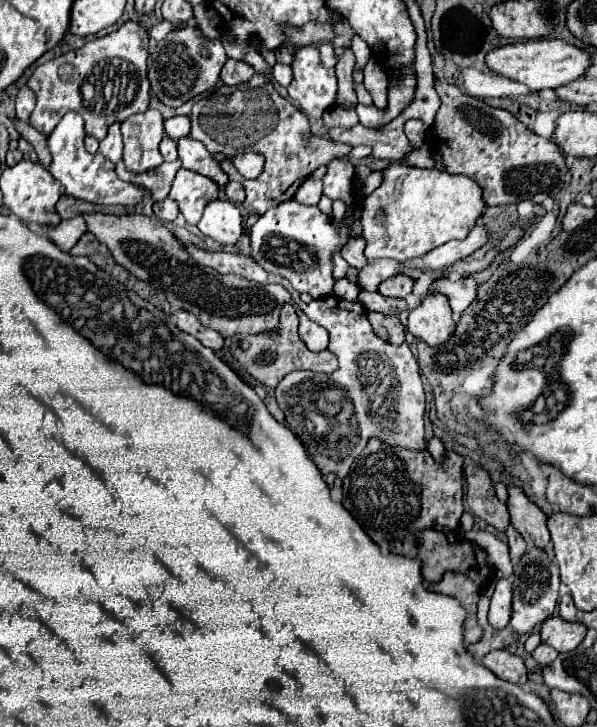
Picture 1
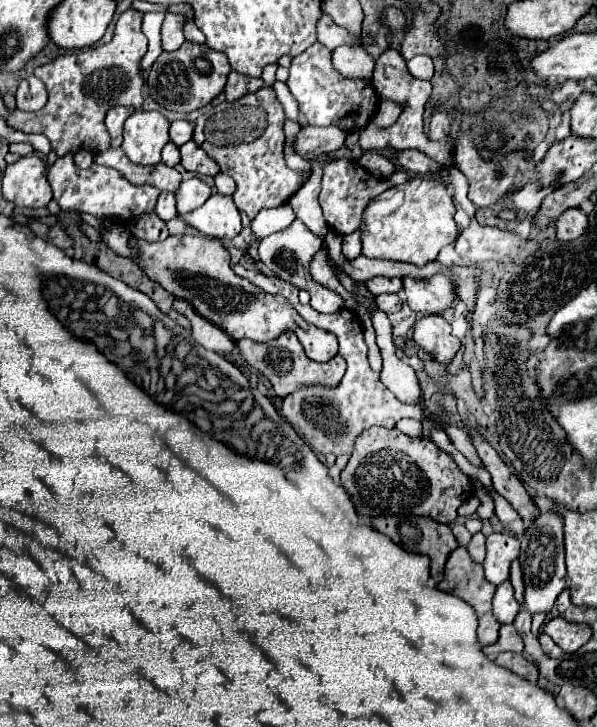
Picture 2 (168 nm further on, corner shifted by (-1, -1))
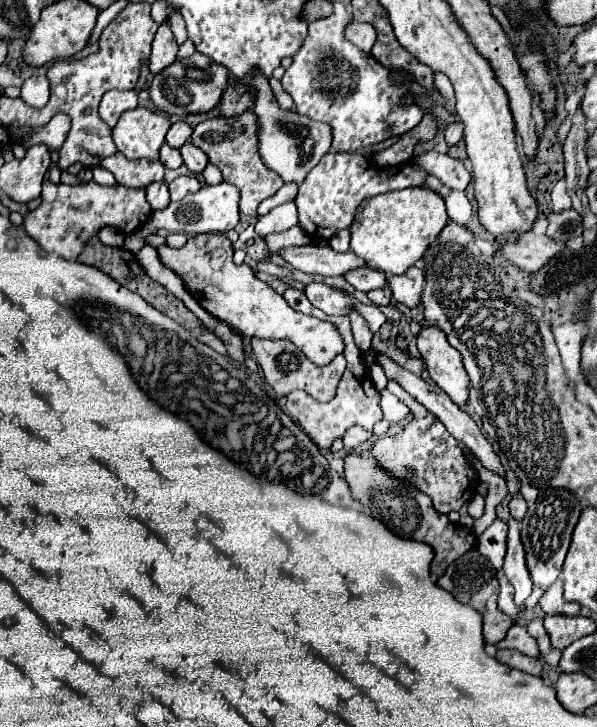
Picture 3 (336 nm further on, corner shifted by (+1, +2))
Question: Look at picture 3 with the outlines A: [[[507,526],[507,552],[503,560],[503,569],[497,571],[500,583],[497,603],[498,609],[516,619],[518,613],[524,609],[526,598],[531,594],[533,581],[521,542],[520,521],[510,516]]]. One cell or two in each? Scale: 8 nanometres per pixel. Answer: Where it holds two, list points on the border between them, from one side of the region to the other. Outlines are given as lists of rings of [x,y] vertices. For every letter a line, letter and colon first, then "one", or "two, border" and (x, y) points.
A: two, border (503, 568), (504, 575), (514, 590), (514, 602), (523, 607)

